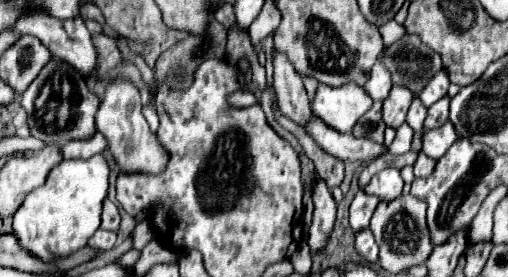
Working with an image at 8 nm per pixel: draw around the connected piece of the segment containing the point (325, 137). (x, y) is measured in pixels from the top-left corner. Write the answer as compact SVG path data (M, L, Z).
M310 116L306 132L314 138L316 144L320 144L322 150L332 154L334 158L340 158L342 162L364 162L378 154L384 154L382 144L336 132L334 128L328 128L328 124L324 124L322 120L316 120L316 116Z

